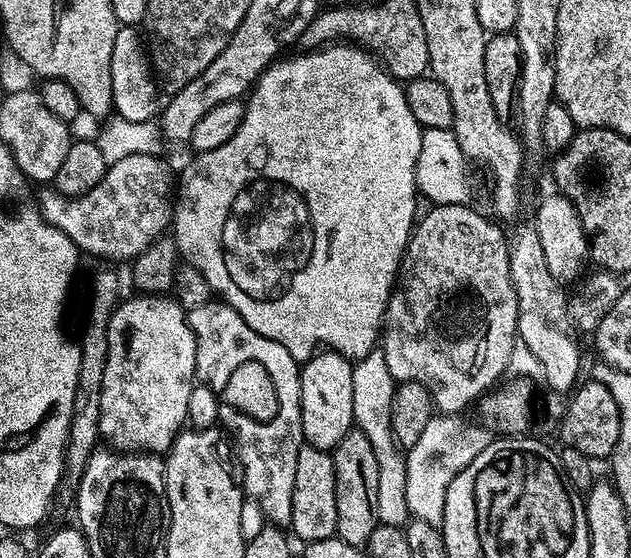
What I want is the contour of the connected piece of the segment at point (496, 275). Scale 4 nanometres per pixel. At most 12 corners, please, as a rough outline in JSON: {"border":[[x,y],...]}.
{"border":[[418,218],[383,316],[396,383],[461,412],[508,372],[508,234]]}

